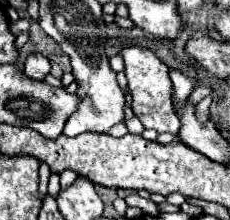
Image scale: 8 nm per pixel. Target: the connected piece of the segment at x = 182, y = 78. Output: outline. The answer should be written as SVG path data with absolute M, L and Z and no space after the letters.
M170 71L170 79L172 79L172 85L174 85L174 91L176 91L176 101L174 101L174 109L176 107L180 107L180 103L184 103L184 99L192 93L192 89L194 89L194 83L186 77L186 75L182 75L180 71Z

